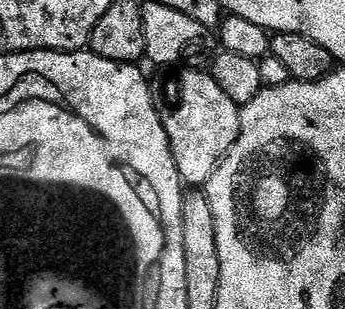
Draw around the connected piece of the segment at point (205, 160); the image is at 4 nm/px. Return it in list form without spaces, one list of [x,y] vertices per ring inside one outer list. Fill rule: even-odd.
[[[186,68],[181,74],[178,103],[170,111],[165,111],[162,123],[183,183],[190,188],[202,188],[226,159],[232,144],[236,144],[242,115],[240,108],[228,100],[220,84],[216,84],[208,72]]]

